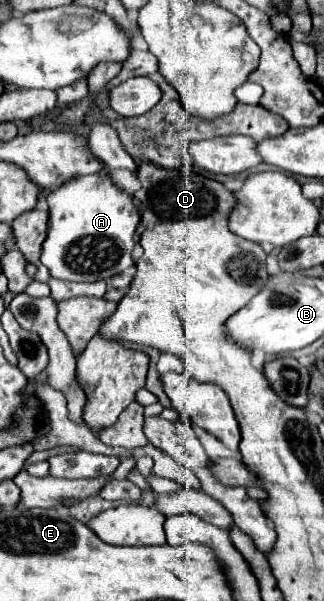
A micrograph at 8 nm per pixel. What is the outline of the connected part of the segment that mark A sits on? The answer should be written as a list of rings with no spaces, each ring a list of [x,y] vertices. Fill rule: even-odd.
[[[107,173],[75,177],[51,191],[47,197],[49,203],[49,233],[43,243],[41,263],[51,271],[53,277],[65,281],[99,281],[103,273],[103,281],[109,281],[113,275],[123,273],[133,265],[133,247],[135,247],[135,231],[141,221],[133,197],[117,187]]]

